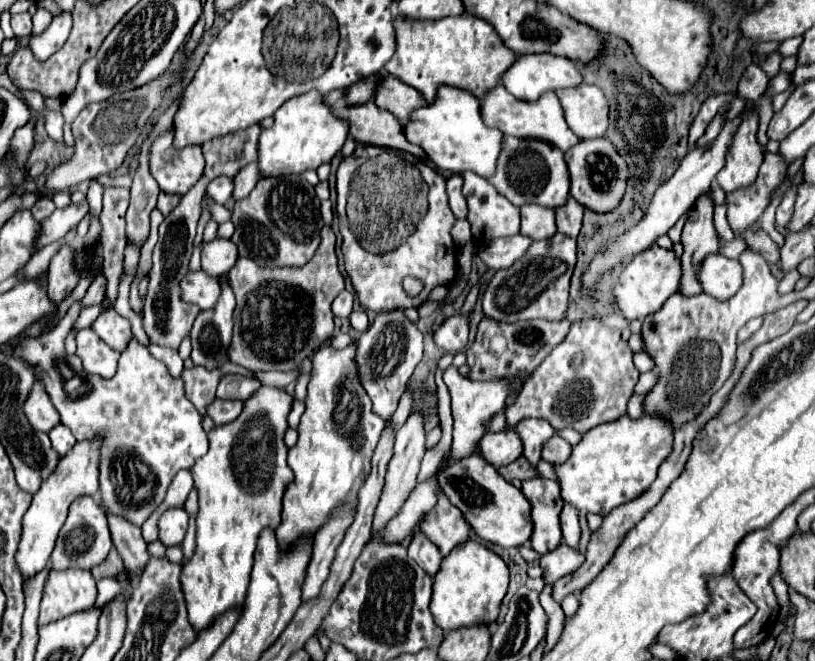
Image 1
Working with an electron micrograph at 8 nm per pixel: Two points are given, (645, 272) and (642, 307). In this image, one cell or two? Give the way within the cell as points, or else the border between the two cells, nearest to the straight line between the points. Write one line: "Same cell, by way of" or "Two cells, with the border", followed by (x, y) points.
Same cell, by way of (634, 294)

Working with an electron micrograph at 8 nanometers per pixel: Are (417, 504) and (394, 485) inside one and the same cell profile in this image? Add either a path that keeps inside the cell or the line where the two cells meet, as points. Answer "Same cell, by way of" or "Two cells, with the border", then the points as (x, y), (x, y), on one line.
Two cells, with the border (380, 536), (386, 525), (401, 511), (402, 505), (409, 499), (410, 493), (413, 492), (418, 484)

